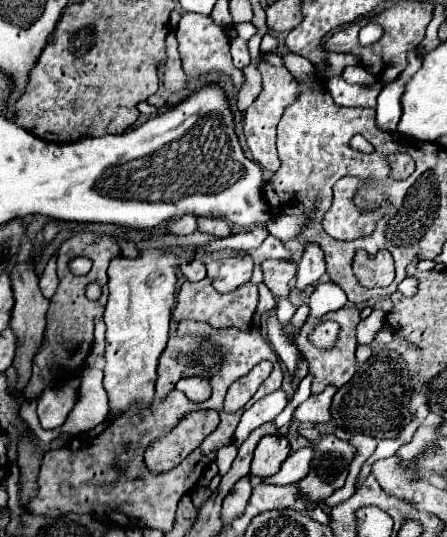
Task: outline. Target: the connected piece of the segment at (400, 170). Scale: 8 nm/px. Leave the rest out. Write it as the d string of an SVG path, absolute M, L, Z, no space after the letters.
M391 154L388 159L391 166L391 178L397 180L407 178L415 169L414 161L408 154Z

